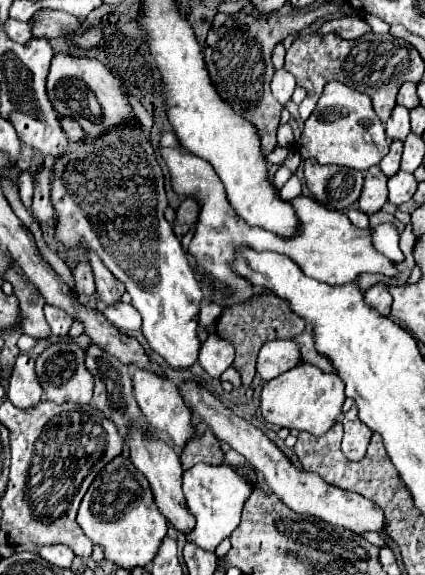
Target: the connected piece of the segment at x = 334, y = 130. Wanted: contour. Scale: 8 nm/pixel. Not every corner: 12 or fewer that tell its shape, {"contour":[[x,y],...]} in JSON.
{"contour":[[329,83],[302,158],[369,169],[389,151],[365,93]]}

